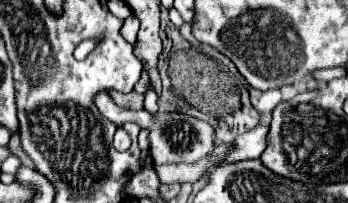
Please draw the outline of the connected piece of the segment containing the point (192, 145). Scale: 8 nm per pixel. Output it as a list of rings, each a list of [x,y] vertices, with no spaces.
[[[104,92],[96,96],[96,106],[98,110],[108,118],[108,120],[128,120],[136,122],[140,128],[148,130],[148,140],[150,140],[150,156],[154,164],[196,164],[202,158],[206,158],[212,148],[214,148],[214,134],[216,130],[198,118],[188,118],[184,112],[162,112],[158,110],[156,116],[150,114],[148,110],[128,110],[120,108],[114,104],[114,100]]]

